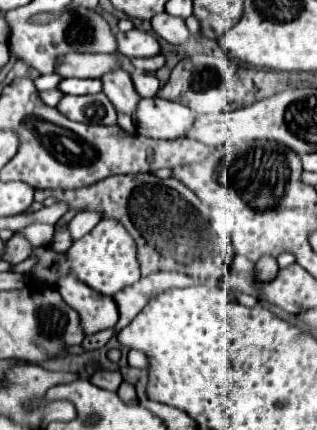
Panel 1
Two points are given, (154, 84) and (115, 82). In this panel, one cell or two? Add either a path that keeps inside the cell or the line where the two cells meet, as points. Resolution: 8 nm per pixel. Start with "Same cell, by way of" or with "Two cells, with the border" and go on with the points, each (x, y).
Two cells, with the border (131, 75), (136, 91), (140, 94), (141, 98)

